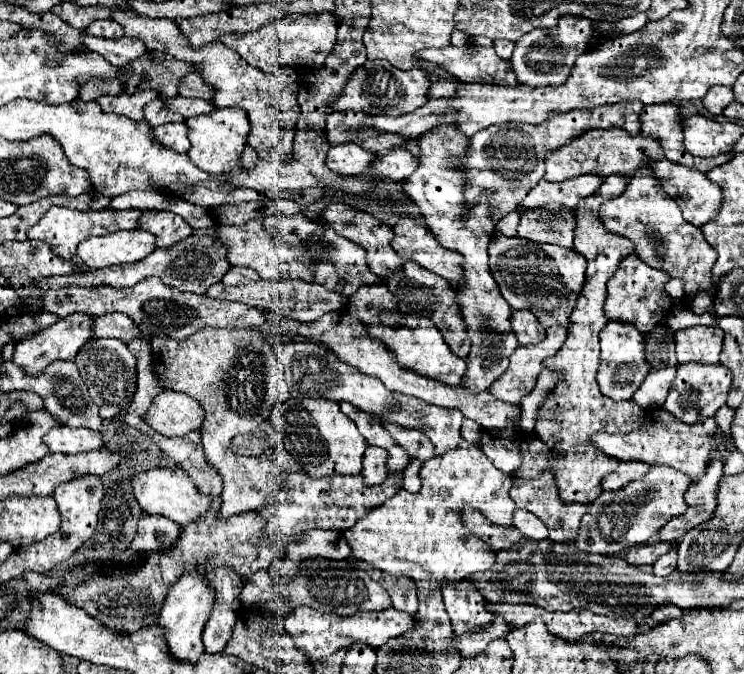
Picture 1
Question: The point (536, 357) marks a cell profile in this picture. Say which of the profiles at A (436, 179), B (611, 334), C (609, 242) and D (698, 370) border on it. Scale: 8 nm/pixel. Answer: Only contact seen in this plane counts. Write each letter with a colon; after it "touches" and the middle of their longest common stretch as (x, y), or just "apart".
A: touches (505, 368)
B: apart
C: touches (558, 349)
D: apart

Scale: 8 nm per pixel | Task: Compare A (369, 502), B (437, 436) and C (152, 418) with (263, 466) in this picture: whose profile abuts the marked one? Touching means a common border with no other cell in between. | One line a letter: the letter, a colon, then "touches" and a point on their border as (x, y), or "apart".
A: touches (276, 494)
B: touches (280, 365)
C: touches (192, 398)

